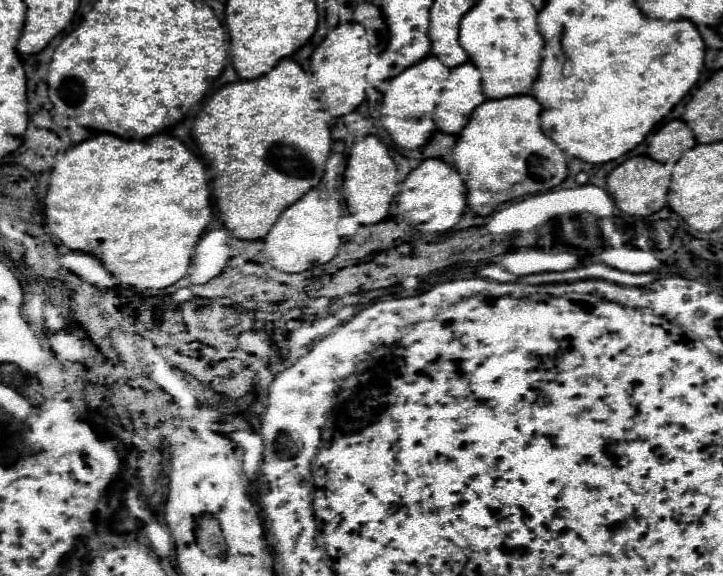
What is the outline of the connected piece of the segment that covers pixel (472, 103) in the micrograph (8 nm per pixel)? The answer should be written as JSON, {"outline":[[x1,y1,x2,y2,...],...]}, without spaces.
{"outline":[[463,62,451,70,451,86,441,92,441,100,433,114,437,128,457,134,467,124,469,114,485,100,481,90,481,72,471,62]]}

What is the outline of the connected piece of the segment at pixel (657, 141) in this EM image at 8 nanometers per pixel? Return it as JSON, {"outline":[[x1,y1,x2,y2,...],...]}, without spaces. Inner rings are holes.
{"outline":[[671,120,659,128,649,144,649,156,657,162,677,162,679,156,697,142,683,120]]}

